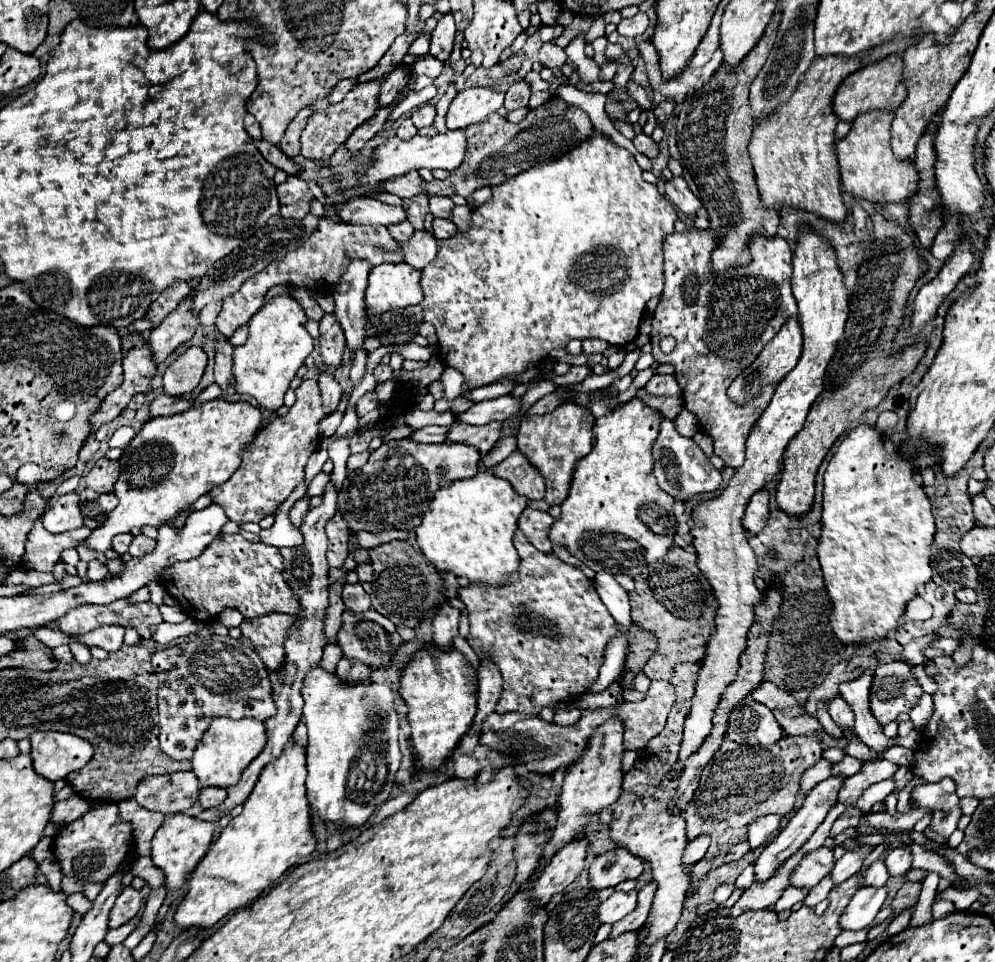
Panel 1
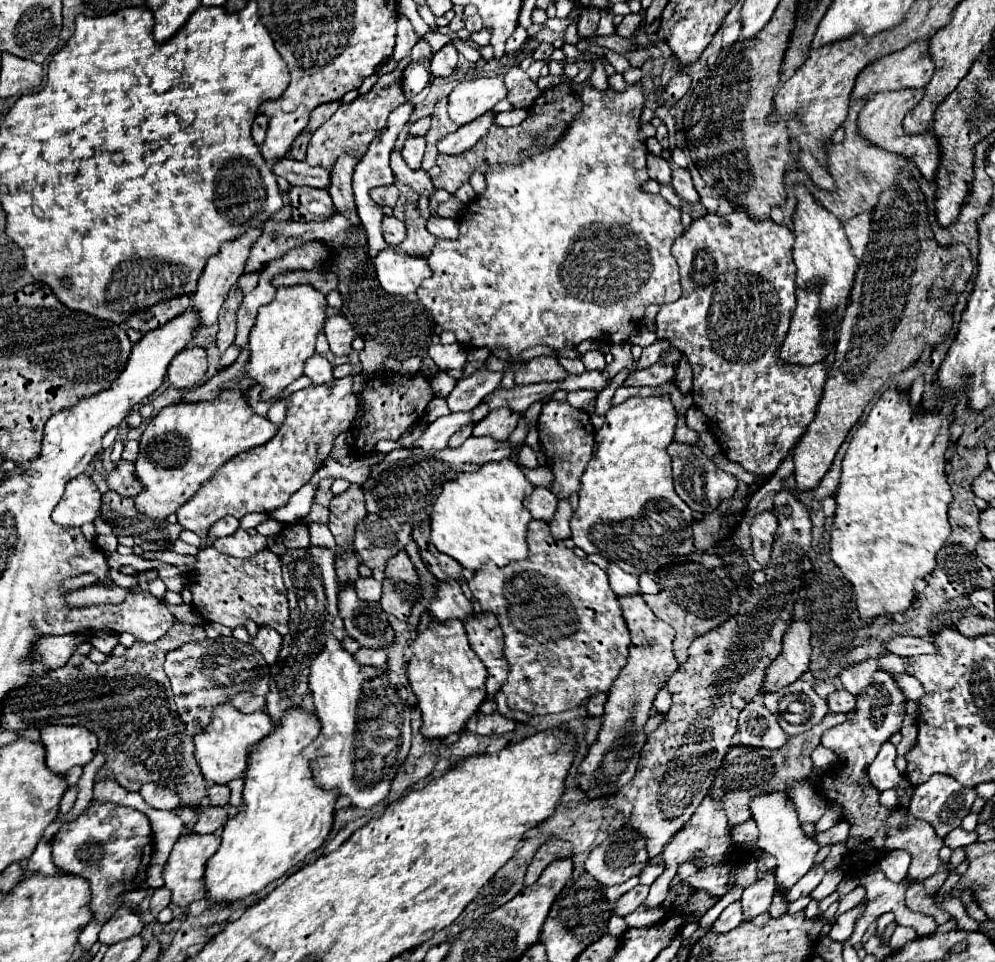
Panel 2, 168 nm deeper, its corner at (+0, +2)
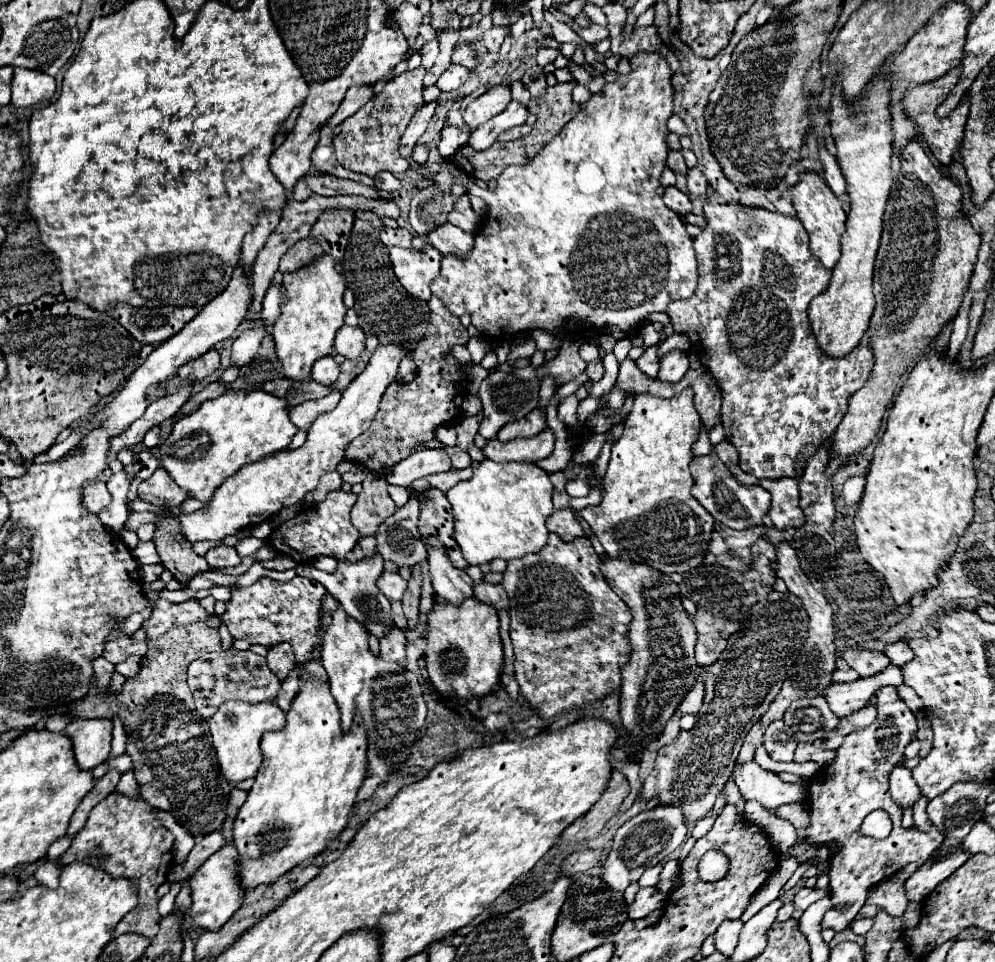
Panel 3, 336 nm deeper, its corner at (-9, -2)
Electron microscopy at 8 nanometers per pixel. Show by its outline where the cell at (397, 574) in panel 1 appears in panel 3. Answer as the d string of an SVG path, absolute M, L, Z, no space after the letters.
M412 566L412 578L408 580L408 590L402 598L404 614L408 618L408 630L414 630L418 622L418 604L420 604L420 584L422 584L422 572L420 566Z

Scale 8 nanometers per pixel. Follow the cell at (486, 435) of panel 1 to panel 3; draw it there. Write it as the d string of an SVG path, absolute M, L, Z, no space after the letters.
M534 410L532 414L528 414L528 418L522 418L520 422L510 422L508 426L504 426L504 430L500 430L496 438L500 442L510 442L514 438L532 438L540 434L544 428L546 428L546 414L542 410Z

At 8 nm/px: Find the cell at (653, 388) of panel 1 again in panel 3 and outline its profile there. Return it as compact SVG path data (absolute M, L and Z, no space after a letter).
M670 350L662 360L660 360L660 372L658 378L664 382L678 382L690 366L688 356L682 350Z

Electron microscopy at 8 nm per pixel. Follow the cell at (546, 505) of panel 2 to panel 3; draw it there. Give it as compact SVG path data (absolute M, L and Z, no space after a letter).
M556 510L552 514L552 518L548 518L548 530L558 534L560 538L564 538L564 542L572 542L576 538L584 536L584 530L580 526L580 522L576 520L572 510Z

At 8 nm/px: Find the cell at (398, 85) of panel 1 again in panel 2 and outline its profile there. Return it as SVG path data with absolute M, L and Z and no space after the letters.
M419 60L419 62L411 62L405 70L403 70L403 94L407 100L411 100L415 94L419 94L427 84L429 84L431 72L429 72L429 62Z

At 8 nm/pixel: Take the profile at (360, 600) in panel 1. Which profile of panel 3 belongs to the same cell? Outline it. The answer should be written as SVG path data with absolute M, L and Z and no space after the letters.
M384 572L378 578L378 586L388 600L400 600L408 586L408 580L404 580L398 572Z

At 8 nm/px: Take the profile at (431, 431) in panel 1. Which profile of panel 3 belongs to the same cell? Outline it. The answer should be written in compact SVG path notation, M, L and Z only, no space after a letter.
M534 366L526 368L510 368L510 370L494 370L482 384L480 384L480 400L484 408L484 420L480 424L480 434L488 440L496 438L498 430L508 422L520 420L532 410L538 408L540 402L540 378L536 376Z

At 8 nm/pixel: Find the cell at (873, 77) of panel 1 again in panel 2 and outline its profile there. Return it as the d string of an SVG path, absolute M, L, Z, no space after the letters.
M927 40L923 42L911 42L911 46L903 48L903 50L897 50L889 56L883 56L875 62L871 62L869 66L865 66L857 80L855 80L855 88L851 92L851 100L859 100L859 98L871 98L879 92L893 92L893 90L917 90L917 88L923 88L929 80L931 80L931 74L933 74L935 66L931 66L929 62L929 54L927 54Z

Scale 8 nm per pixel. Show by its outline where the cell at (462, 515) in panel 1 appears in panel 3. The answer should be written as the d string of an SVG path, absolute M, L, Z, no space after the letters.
M482 460L474 476L458 482L448 490L448 500L454 510L454 538L462 548L468 564L490 564L496 558L512 560L540 550L548 540L546 518L552 516L554 484L548 472L534 462L492 462Z

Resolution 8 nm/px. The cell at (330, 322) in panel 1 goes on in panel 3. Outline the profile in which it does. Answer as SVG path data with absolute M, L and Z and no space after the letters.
M344 324L336 334L334 350L336 350L336 354L340 354L344 358L354 360L364 352L364 348L366 348L364 340L366 340L366 334L362 332L362 328L358 328L358 326L352 328L352 326Z

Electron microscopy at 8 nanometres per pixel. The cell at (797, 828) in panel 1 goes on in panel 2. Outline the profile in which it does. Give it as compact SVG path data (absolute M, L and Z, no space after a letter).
M767 870L763 872L755 884L747 886L745 892L743 892L743 898L741 898L741 904L743 904L743 914L745 914L745 920L751 920L763 912L767 912L769 904L771 904L771 898L775 894L775 872L773 870Z

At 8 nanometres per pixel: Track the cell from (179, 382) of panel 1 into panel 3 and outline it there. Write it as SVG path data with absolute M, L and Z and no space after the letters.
M208 350L200 358L190 360L184 366L180 366L178 376L182 380L204 380L206 376L210 376L218 368L220 368L220 356L218 356L218 352L216 350Z

